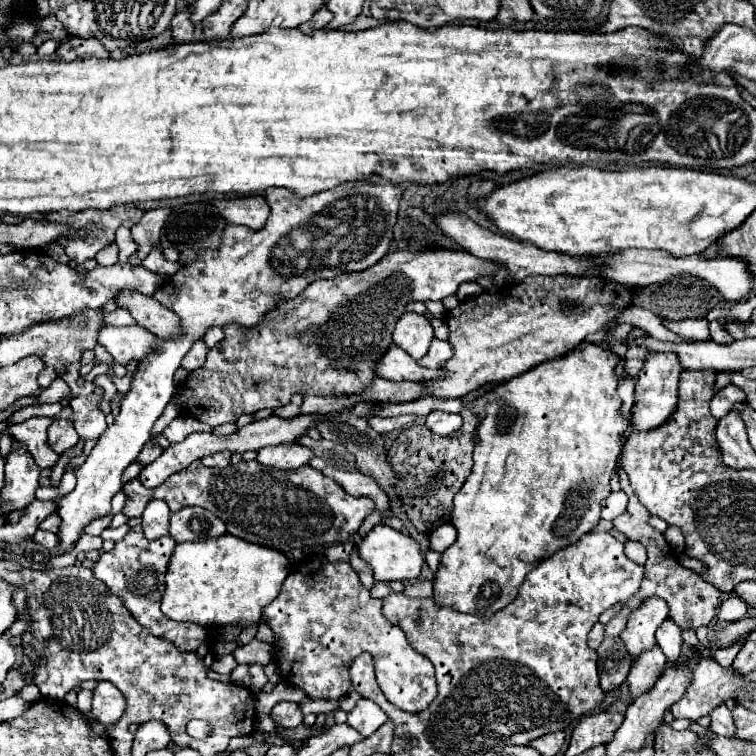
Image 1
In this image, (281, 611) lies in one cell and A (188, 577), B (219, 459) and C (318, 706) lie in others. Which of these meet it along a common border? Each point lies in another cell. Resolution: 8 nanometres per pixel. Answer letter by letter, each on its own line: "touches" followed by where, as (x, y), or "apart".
A: touches (278, 592)
B: apart
C: touches (322, 698)

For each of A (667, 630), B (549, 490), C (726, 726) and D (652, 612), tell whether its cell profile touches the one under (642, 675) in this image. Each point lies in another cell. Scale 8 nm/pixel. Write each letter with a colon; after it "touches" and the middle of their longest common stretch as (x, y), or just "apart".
A: touches (662, 652)
B: apart
C: apart
D: touches (644, 651)

